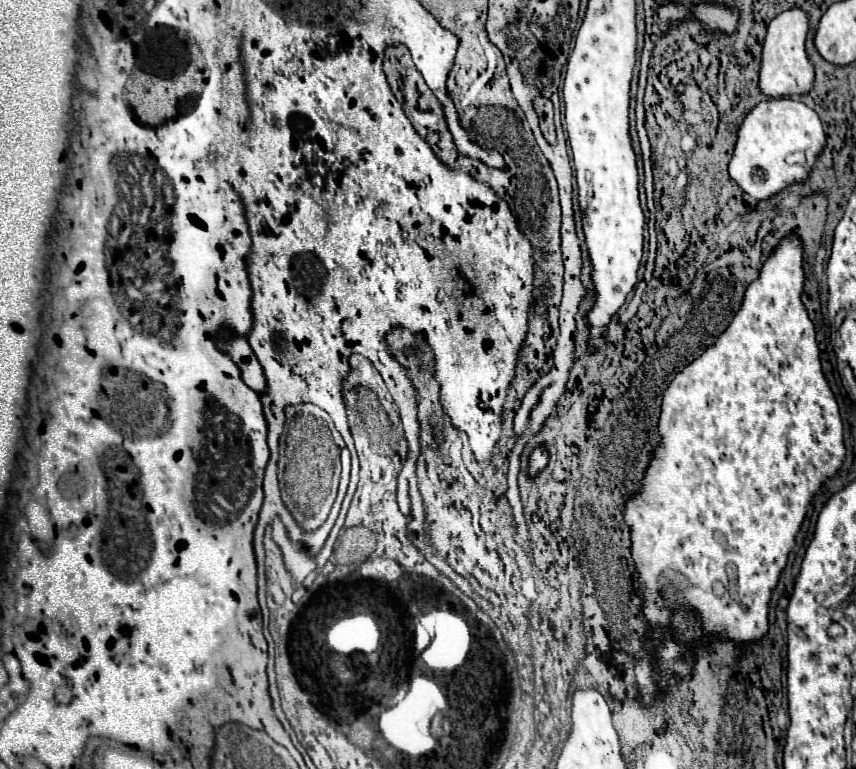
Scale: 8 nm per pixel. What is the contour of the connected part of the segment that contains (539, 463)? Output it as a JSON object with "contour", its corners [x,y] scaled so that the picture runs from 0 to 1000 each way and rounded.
{"contour":[[[629,580],[619,596],[619,616],[631,614],[638,603],[640,603],[640,585],[636,580]]]}

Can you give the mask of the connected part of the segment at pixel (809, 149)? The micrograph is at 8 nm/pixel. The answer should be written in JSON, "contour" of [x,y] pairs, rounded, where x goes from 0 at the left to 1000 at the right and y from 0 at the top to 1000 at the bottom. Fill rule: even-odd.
{"contour":[[[911,127],[900,133],[888,133],[867,159],[862,169],[862,185],[857,192],[857,203],[850,213],[850,224],[855,234],[879,257],[900,260],[916,244],[925,239],[937,239],[944,231],[944,221],[953,211],[953,203],[960,200],[965,190],[965,174],[956,148],[937,135],[935,130]],[[928,198],[939,198],[944,213],[942,216],[923,216],[918,205]]]}

